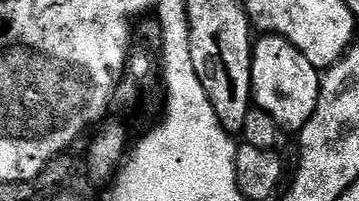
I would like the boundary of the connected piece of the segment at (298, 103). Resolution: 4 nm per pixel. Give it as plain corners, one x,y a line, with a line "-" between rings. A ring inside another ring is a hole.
264,35
252,46
252,96
255,108
266,111
285,130
298,131
318,107
321,70
315,69
285,37

